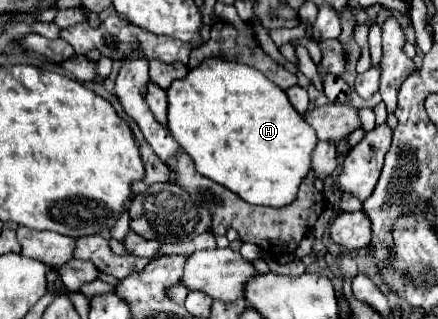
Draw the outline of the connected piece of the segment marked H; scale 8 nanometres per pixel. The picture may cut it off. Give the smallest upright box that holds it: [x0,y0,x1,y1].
[167,58,317,208]

